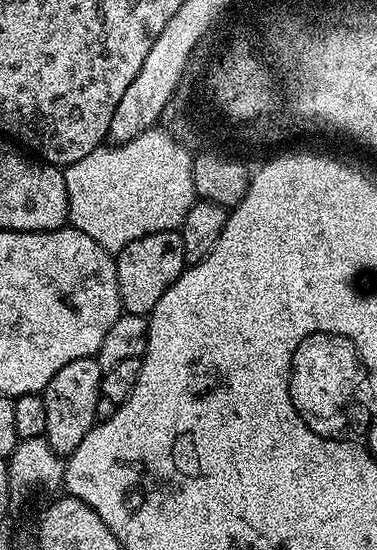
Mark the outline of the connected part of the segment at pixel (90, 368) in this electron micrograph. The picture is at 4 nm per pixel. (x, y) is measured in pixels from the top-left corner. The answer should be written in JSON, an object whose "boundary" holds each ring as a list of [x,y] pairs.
{"boundary":[[[91,356],[83,357],[58,370],[42,391],[46,402],[46,430],[43,437],[61,458],[67,458],[74,450],[78,450],[82,438],[86,438],[92,425],[97,423],[96,407],[101,396],[101,375],[100,363]]]}

